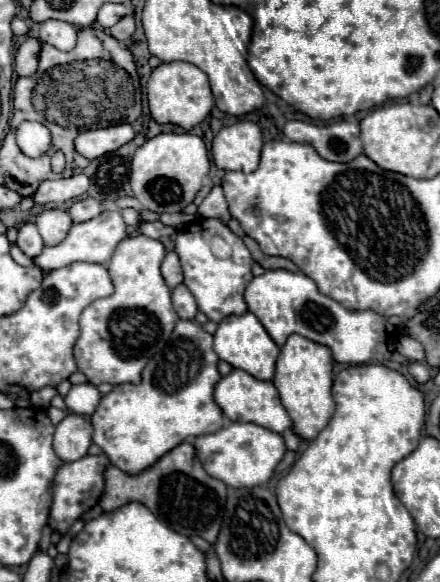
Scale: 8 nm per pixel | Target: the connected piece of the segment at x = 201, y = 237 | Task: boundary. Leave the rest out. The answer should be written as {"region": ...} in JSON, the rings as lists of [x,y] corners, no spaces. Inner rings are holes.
{"region":[[[198,217],[194,219],[190,225],[186,225],[184,229],[178,231],[176,235],[176,247],[174,251],[178,253],[180,261],[182,261],[182,269],[184,269],[184,285],[192,291],[196,303],[198,303],[198,309],[210,319],[210,321],[216,321],[220,323],[224,317],[228,315],[242,315],[246,311],[246,301],[244,301],[244,289],[246,285],[252,281],[252,257],[250,257],[250,251],[248,247],[244,245],[244,241],[240,237],[236,237],[228,227],[226,223],[222,223],[220,219],[204,219],[204,217]],[[218,245],[226,245],[226,253],[224,251],[218,251]]]}

